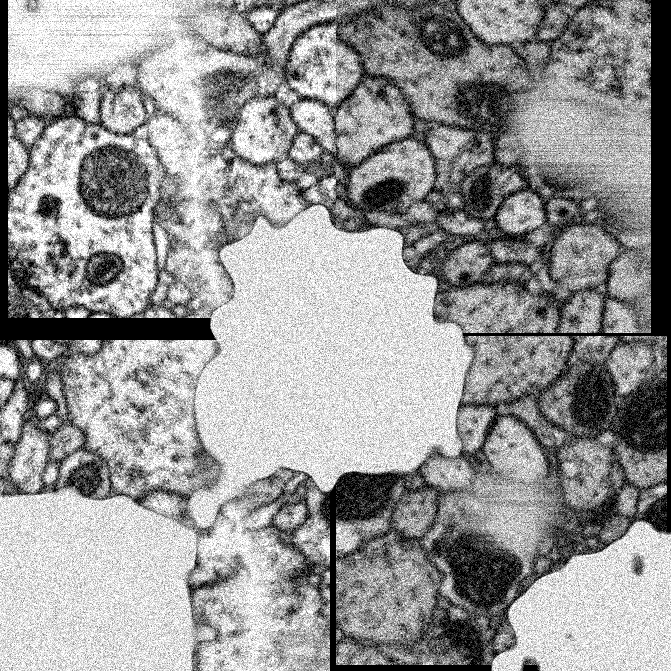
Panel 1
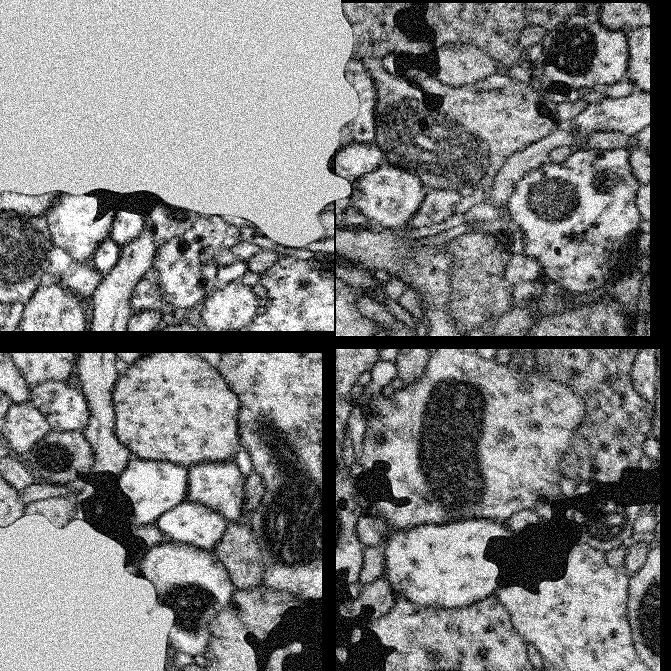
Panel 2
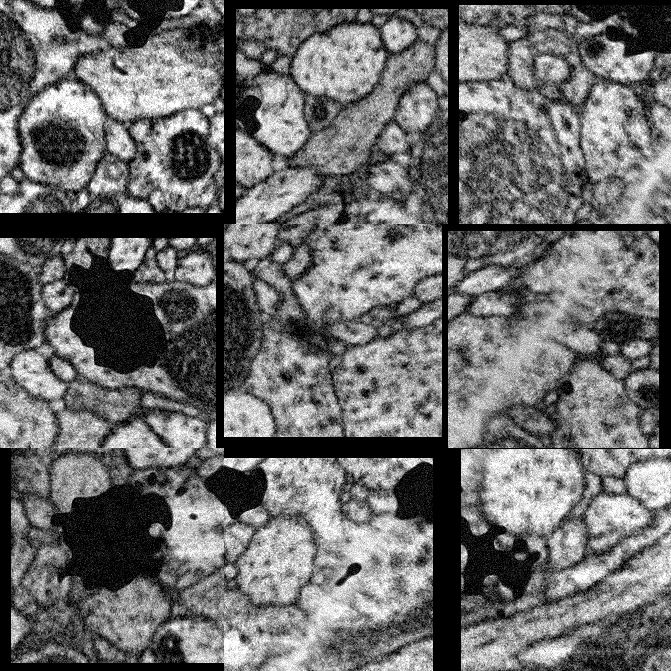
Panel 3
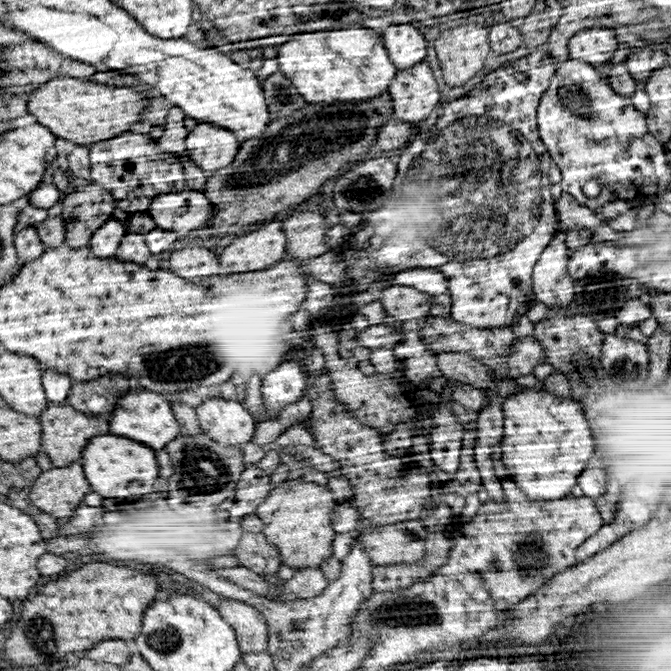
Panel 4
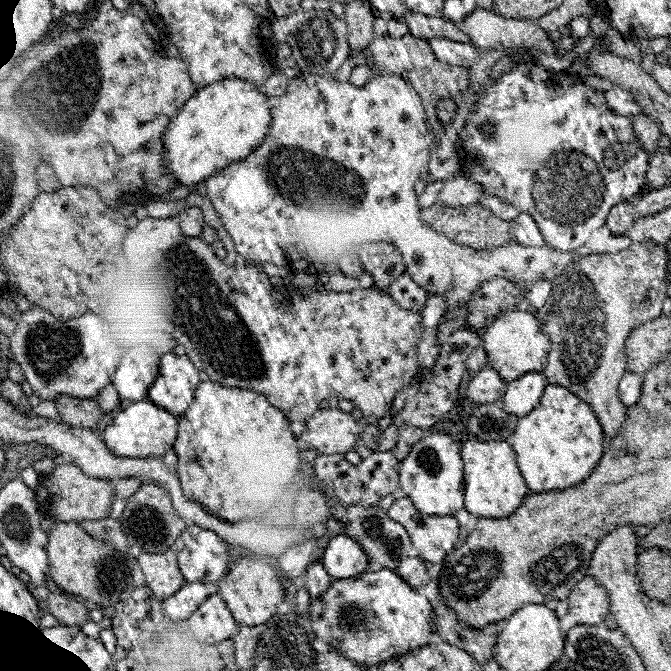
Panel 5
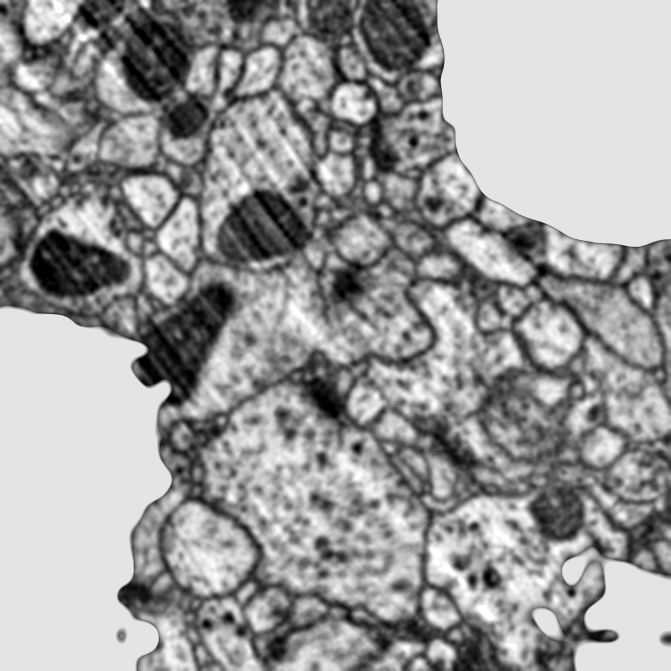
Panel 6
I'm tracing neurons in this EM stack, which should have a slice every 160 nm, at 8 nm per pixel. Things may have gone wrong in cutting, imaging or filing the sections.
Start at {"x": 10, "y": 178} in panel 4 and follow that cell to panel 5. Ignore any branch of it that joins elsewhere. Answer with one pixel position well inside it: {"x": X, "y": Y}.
{"x": 375, "y": 617}

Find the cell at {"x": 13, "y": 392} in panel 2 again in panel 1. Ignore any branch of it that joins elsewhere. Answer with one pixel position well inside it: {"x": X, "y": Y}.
{"x": 630, "y": 277}

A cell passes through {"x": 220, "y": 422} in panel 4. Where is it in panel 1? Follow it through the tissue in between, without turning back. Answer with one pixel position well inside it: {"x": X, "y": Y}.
{"x": 442, "y": 469}

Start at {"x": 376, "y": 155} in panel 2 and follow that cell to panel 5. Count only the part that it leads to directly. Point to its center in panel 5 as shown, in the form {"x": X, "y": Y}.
{"x": 520, "y": 396}

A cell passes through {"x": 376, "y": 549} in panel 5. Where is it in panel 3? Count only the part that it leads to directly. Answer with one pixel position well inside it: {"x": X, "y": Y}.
{"x": 109, "y": 177}

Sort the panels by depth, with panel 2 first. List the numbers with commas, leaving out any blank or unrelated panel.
2, 5, 1, 6, 3, 4

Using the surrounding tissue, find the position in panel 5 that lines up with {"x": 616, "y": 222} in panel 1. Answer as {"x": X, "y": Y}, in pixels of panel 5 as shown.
{"x": 280, "y": 634}

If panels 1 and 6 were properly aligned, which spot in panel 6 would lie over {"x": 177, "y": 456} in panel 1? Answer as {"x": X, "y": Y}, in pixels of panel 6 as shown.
{"x": 278, "y": 527}

